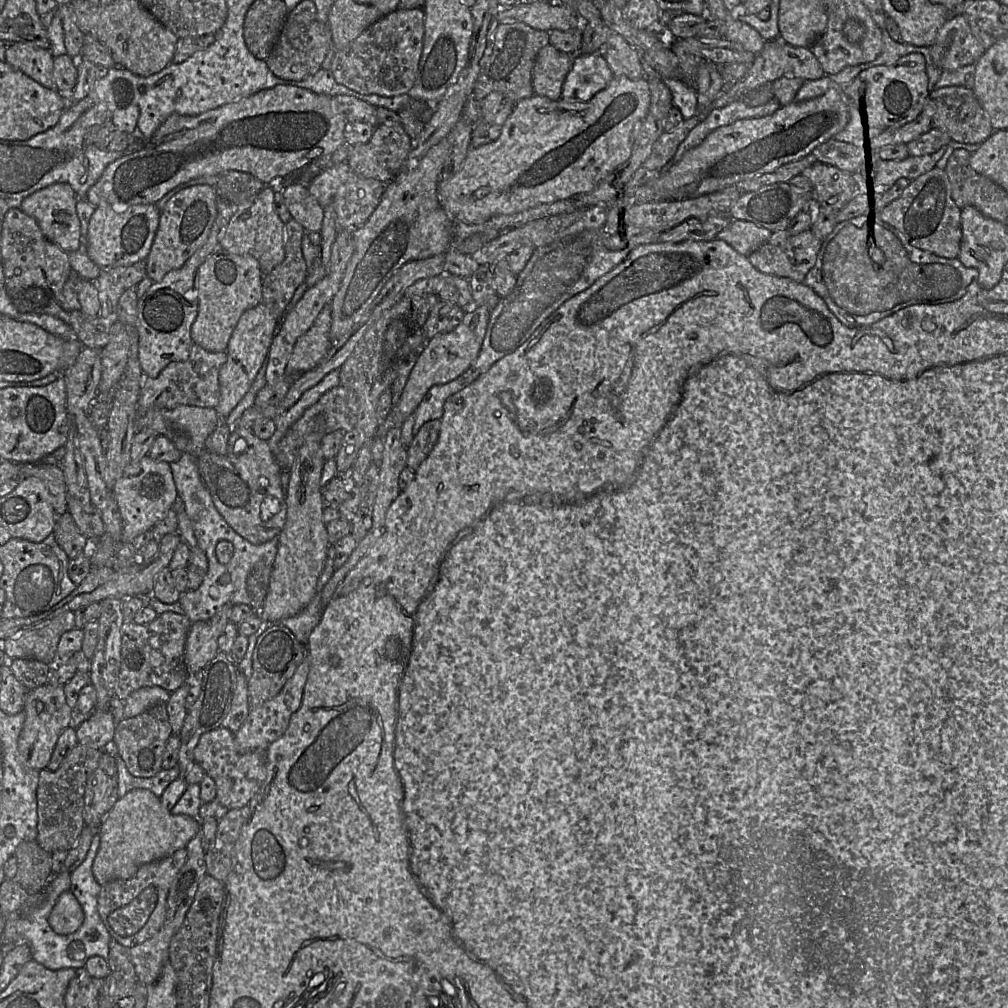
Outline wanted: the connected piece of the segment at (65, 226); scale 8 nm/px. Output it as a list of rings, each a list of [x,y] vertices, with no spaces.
[[[55,183],[27,196],[20,209],[38,223],[43,235],[65,252],[78,250],[81,245],[80,221],[76,212],[78,197],[67,183]]]

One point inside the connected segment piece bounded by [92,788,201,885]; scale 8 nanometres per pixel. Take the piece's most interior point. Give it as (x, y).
(137, 830)

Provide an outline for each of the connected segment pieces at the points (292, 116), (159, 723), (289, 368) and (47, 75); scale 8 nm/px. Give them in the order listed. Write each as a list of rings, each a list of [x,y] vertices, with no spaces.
[[[279,84],[196,116],[173,113],[140,150],[111,162],[84,198],[95,208],[100,202],[108,202],[114,209],[156,204],[182,183],[202,176],[219,176],[228,171],[247,172],[265,185],[273,186],[280,179],[300,172],[313,160],[331,155],[346,143],[349,123],[332,107],[331,97],[305,88]]]
[[[160,703],[137,716],[124,718],[117,723],[113,741],[130,774],[150,778],[162,770],[164,752],[171,736],[172,728],[166,703]]]
[[[331,304],[326,305],[313,325],[297,340],[285,368],[285,377],[296,377],[314,369],[332,347],[330,327],[332,322]]]
[[[23,42],[11,43],[5,52],[6,62],[42,86],[57,90],[54,82],[54,56],[43,49]]]

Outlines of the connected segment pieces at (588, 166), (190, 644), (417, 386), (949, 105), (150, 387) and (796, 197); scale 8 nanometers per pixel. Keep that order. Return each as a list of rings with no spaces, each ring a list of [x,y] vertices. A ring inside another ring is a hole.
[[[615,76],[605,89],[598,92],[588,101],[569,101],[562,98],[554,101],[537,94],[521,99],[515,103],[511,114],[501,126],[499,138],[496,141],[478,147],[471,147],[460,169],[450,179],[438,183],[437,193],[439,203],[452,218],[469,223],[480,223],[495,215],[515,214],[540,204],[575,198],[576,196],[588,193],[612,171],[629,160],[634,140],[638,133],[638,124],[645,118],[650,107],[650,102],[651,94],[648,79],[631,80],[624,76]]]
[[[225,604],[210,619],[191,624],[184,654],[189,675],[202,670],[220,651],[218,638],[230,622],[229,616],[233,605]]]
[[[475,305],[465,310],[461,323],[452,331],[439,333],[427,339],[419,355],[398,403],[393,406],[391,414],[383,425],[379,425],[376,434],[387,434],[394,427],[402,427],[405,420],[415,413],[426,393],[434,385],[446,384],[463,374],[477,359],[486,334],[490,310],[486,306]]]
[[[949,86],[933,90],[922,113],[916,120],[887,133],[882,139],[873,143],[871,148],[877,151],[884,151],[895,145],[907,145],[931,130],[940,130],[948,134],[952,141],[965,144],[982,144],[995,131],[990,123],[988,114],[982,108],[973,89]]]
[[[193,343],[187,360],[171,362],[156,378],[144,376],[136,410],[137,419],[151,410],[170,410],[178,406],[215,408],[220,399],[219,371],[226,361],[226,351],[209,352]]]
[[[788,182],[763,186],[756,191],[742,194],[730,209],[730,215],[735,220],[753,222],[771,232],[787,230],[790,223],[803,210],[813,206],[811,194],[803,193]]]

